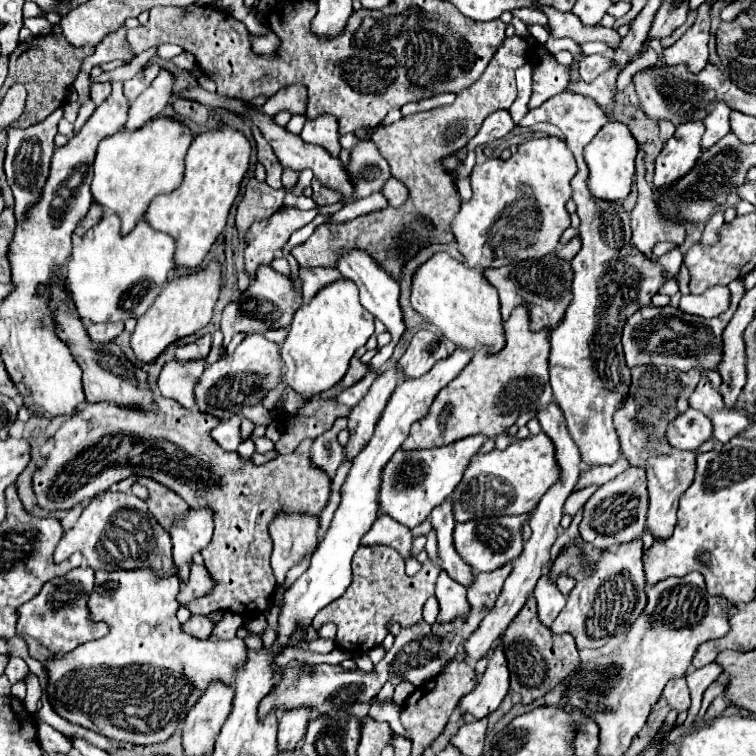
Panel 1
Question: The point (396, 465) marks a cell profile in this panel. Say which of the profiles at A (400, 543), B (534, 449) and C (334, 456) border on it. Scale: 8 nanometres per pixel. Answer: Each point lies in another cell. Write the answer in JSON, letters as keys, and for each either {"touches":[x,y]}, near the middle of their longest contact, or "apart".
{"A":{"touches":[395,520]},"B":{"touches":[463,475]},"C":"apart"}

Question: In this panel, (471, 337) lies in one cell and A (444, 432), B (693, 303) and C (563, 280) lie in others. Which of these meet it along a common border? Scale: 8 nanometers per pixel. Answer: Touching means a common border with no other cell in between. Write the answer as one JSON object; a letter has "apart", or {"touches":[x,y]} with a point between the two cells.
{"A":{"touches":[489,347]},"B":"apart","C":{"touches":[493,287]}}

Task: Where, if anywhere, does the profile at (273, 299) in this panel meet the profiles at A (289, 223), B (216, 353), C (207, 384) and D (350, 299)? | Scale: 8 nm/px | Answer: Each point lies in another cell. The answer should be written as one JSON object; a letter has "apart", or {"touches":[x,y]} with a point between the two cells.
{"A":{"touches":[258,267]},"B":{"touches":[223,338]},"C":{"touches":[254,333]},"D":{"touches":[293,314]}}

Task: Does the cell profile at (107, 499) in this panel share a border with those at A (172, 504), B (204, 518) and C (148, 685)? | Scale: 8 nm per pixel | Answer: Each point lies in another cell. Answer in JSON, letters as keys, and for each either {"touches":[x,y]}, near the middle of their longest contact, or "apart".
{"A":{"touches":[155,517]},"B":{"touches":[172,551]},"C":{"touches":[137,569]}}

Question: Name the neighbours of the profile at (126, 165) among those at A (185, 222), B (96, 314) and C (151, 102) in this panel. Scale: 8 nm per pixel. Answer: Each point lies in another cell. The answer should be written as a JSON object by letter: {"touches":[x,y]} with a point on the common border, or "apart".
{"A":{"touches":[180,181]},"B":{"touches":[120,222]},"C":{"touches":[141,126]}}

